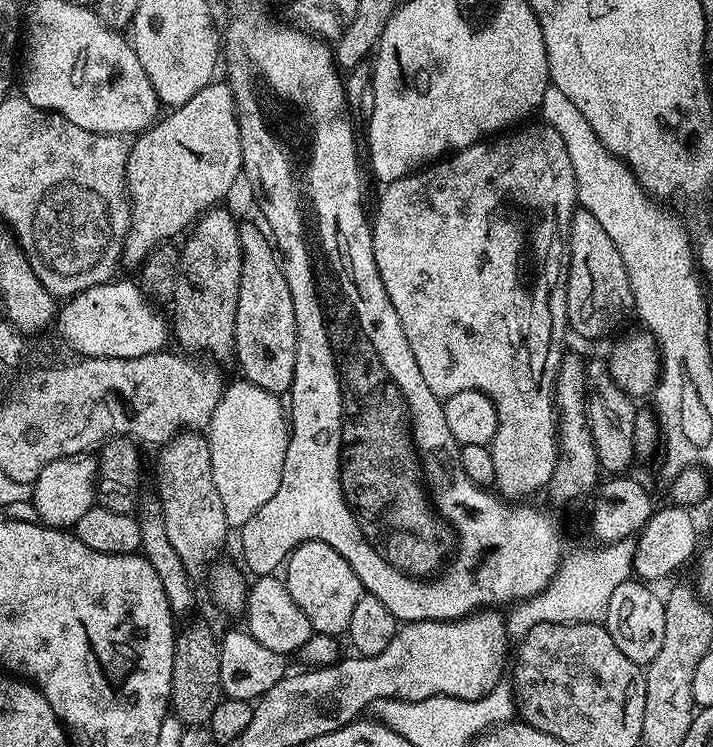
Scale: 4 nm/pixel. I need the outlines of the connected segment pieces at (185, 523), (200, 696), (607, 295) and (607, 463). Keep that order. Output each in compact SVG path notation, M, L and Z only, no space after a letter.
M177 434L159 452L156 480L160 483L159 515L166 526L166 538L170 538L170 546L182 558L189 576L203 577L230 533L226 511L212 477L207 439L200 434Z
M188 624L176 633L170 708L180 719L180 723L185 726L207 725L222 699L219 682L219 652L217 633L212 633L204 624Z
M583 210L573 211L566 228L566 284L567 280L568 297L564 304L568 307L568 324L588 340L610 335L633 311L630 278L626 266L622 266L622 254L610 242L610 234L602 230L598 218Z
M589 359L586 364L586 411L592 445L601 469L608 474L627 473L624 471L634 463L634 428L638 408L633 398L613 382L603 359Z

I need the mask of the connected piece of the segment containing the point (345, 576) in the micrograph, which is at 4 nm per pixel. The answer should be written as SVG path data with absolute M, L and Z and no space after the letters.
M307 540L293 548L286 560L286 583L290 598L306 614L313 633L320 633L326 636L339 637L347 633L350 614L354 612L354 606L358 604L358 598L362 594L362 585L358 574L326 542L321 540Z

